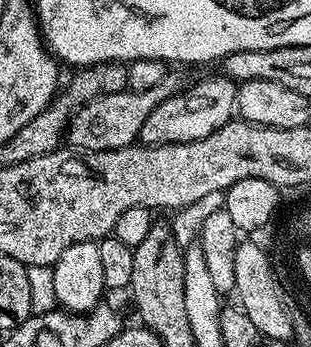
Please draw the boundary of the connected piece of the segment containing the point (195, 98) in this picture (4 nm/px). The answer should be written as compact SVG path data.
M217 73L210 79L201 79L197 84L189 85L184 91L169 100L159 104L146 121L143 122L140 142L145 145L155 143L186 143L187 141L199 141L215 129L219 129L224 123L234 118L237 106L238 84L224 74Z

